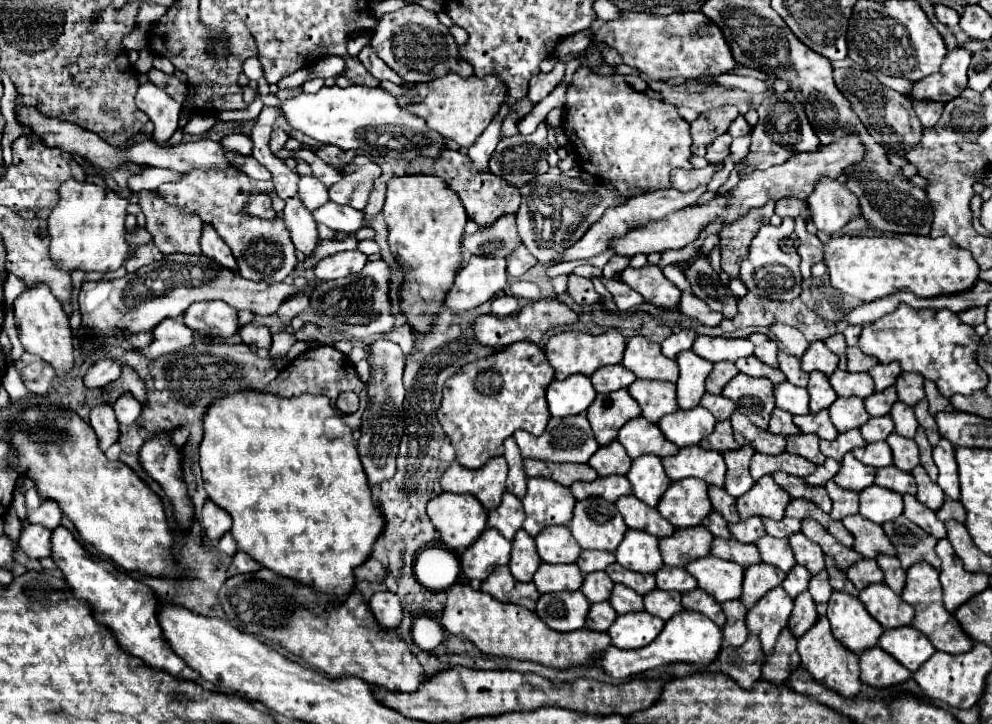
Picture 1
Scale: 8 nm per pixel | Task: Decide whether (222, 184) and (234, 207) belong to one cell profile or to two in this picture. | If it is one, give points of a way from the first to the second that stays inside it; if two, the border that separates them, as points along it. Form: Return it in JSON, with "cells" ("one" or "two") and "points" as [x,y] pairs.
{"cells":"one","points":[[229,197]]}

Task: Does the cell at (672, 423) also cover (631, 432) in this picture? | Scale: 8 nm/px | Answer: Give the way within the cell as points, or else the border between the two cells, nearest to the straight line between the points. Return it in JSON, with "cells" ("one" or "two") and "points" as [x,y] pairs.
{"cells":"two","points":[[658,424],[665,438],[680,447]]}

